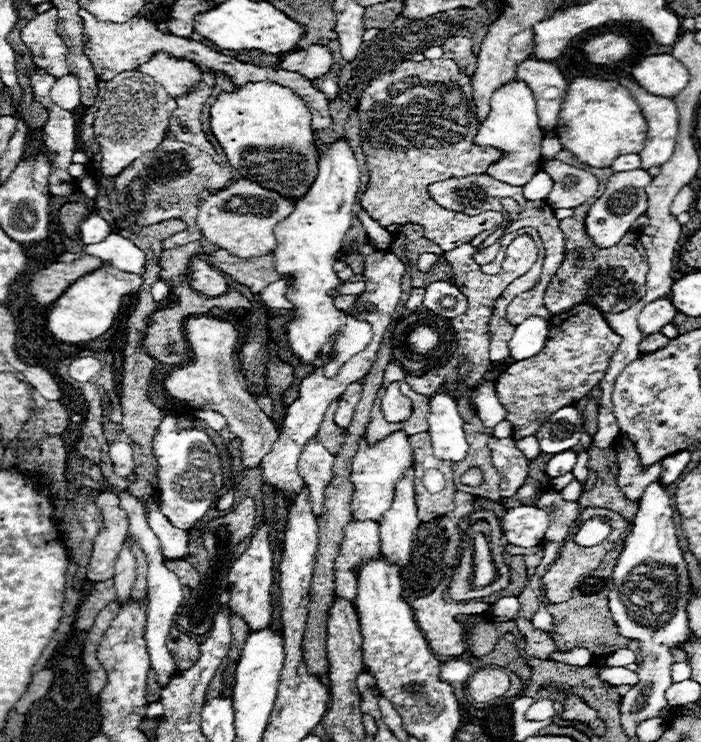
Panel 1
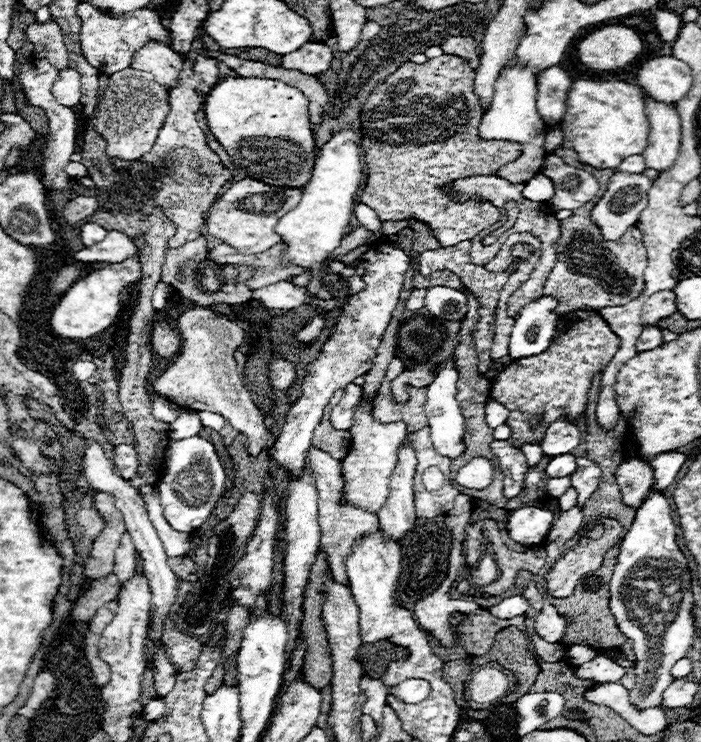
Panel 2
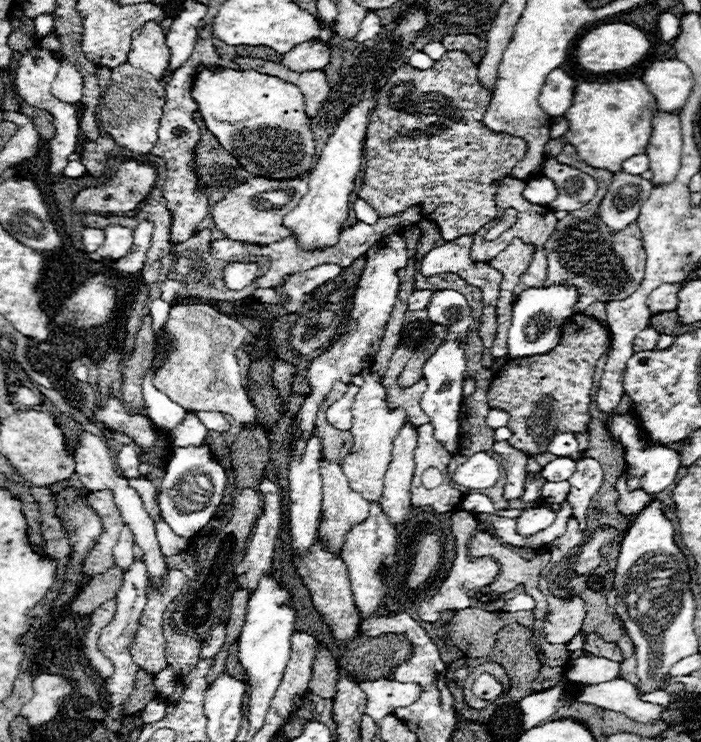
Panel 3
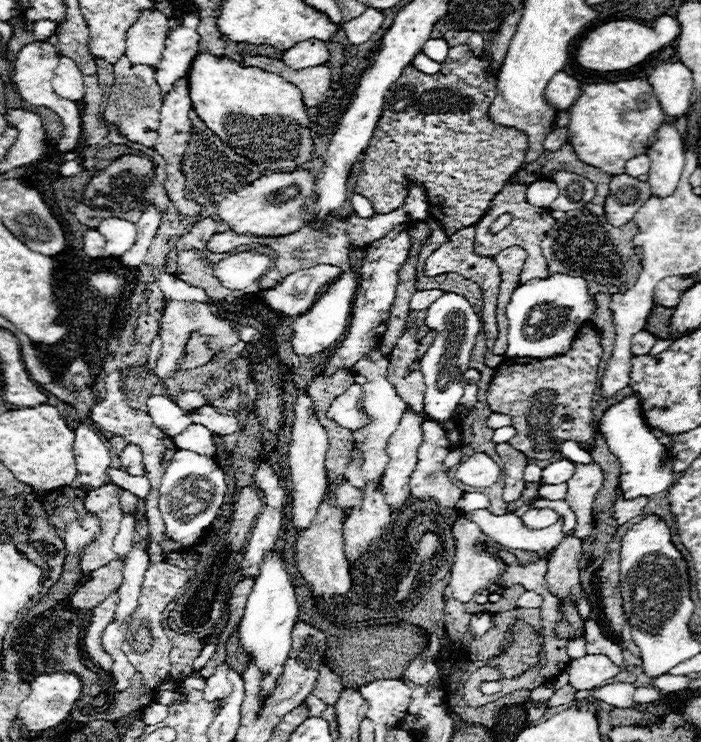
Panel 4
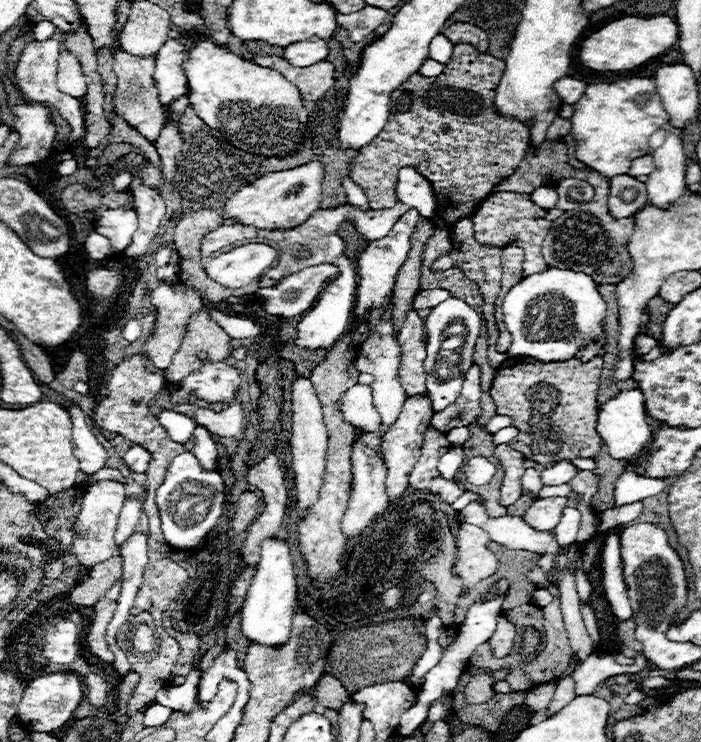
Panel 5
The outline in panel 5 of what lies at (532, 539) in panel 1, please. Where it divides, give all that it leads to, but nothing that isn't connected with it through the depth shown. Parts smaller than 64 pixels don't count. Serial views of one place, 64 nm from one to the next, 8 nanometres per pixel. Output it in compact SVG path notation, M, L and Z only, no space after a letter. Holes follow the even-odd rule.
M564 496L538 498L524 514L524 522L534 530L552 530L560 522L562 510L566 506L568 506L568 498Z

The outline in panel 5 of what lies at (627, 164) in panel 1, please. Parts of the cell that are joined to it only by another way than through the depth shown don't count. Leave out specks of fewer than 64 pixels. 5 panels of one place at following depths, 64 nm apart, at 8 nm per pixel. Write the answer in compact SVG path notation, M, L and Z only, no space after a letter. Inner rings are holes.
M648 154L648 156L640 156L640 160L636 160L636 162L632 162L632 168L630 168L630 176L634 176L634 178L638 178L638 176L648 176L648 174L652 174L656 170L656 166L654 166L654 160L652 160L652 156Z

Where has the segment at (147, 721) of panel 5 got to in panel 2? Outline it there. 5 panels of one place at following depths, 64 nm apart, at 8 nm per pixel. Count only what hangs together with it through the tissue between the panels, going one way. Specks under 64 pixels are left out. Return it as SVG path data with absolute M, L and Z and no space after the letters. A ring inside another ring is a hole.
M158 698L158 700L152 700L150 704L146 704L144 706L144 714L140 714L142 716L142 720L146 720L146 722L154 722L154 720L158 720L158 718L162 718L164 716L164 702Z

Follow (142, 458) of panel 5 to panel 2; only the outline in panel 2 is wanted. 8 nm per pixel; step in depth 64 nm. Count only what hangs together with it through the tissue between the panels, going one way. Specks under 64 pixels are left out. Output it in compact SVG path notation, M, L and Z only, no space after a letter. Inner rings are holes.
M118 444L118 446L114 446L112 462L114 462L118 474L124 476L126 480L130 480L132 476L136 476L138 460L136 460L136 450L134 450L132 444Z

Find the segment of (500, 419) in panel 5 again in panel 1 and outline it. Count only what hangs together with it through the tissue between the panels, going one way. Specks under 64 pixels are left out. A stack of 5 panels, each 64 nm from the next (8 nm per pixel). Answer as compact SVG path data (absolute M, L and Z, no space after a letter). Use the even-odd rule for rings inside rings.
M484 382L478 390L476 390L476 406L478 406L478 416L484 422L486 428L494 428L496 424L500 424L502 420L506 420L506 412L504 406L500 404L496 390L494 390L494 382Z

